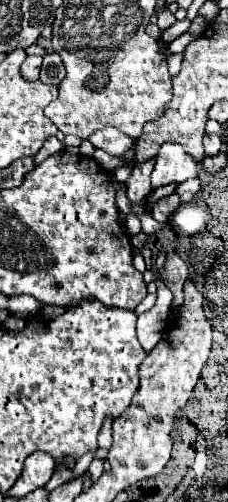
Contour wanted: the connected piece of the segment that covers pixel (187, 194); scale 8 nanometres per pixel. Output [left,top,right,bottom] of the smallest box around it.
[175,178,201,202]

